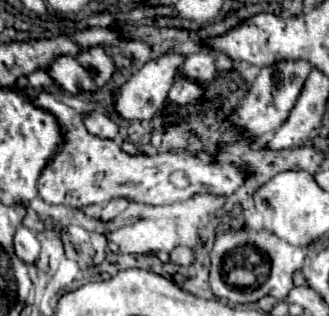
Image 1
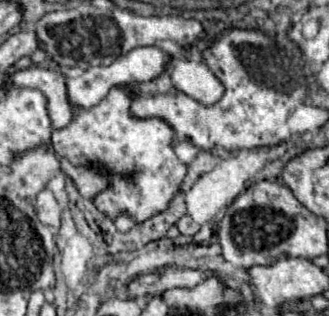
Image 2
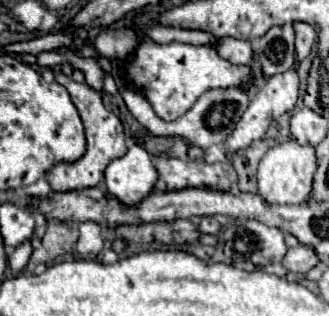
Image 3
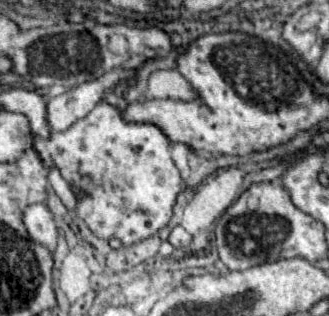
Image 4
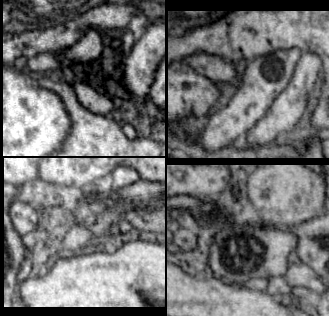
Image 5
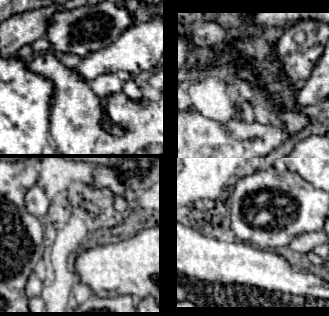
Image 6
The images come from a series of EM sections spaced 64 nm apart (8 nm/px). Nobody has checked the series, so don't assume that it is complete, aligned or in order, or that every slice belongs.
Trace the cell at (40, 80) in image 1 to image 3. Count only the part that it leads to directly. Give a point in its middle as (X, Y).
(51, 59)

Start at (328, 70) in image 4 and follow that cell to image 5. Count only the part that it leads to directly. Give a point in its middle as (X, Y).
(285, 112)

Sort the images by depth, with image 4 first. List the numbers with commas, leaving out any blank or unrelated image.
4, 2, 6, 1, 5, 3

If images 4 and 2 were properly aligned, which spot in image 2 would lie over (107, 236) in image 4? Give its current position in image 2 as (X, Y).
(114, 222)

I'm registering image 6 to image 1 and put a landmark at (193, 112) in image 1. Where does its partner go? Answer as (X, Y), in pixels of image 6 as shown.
(212, 80)

